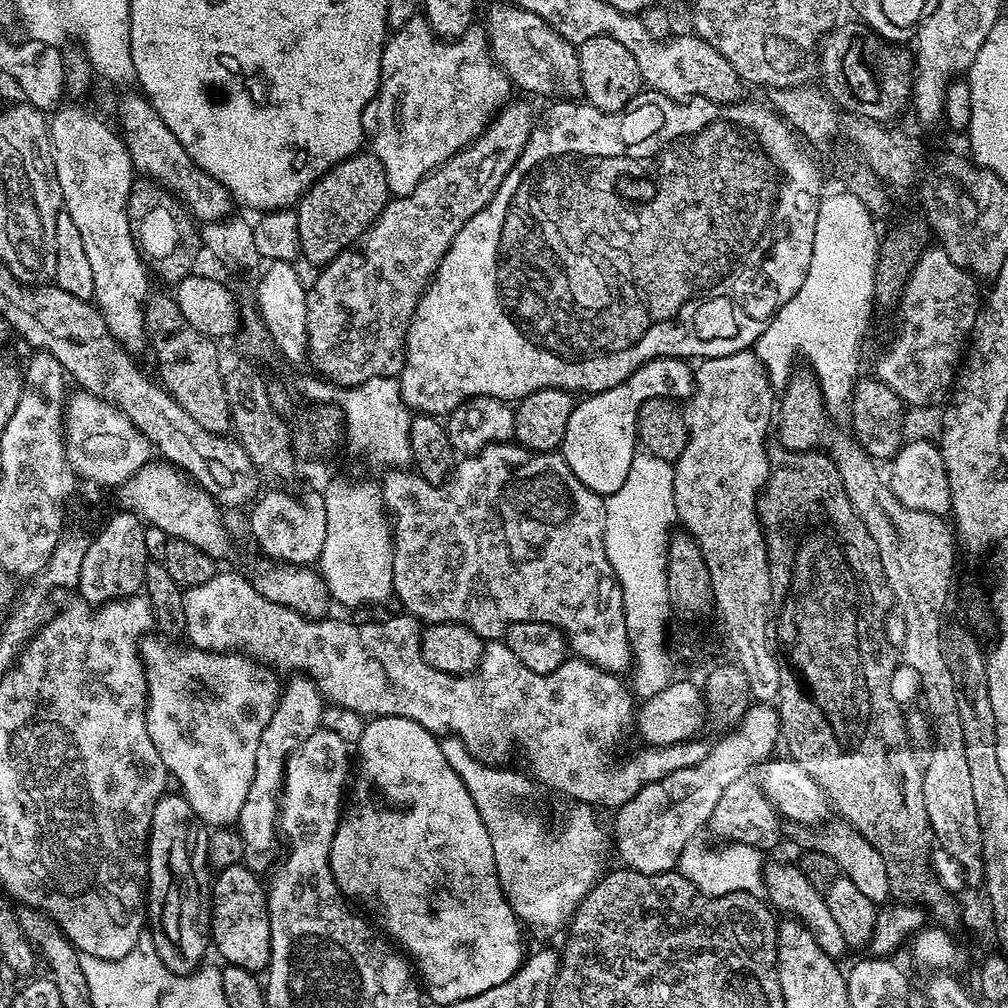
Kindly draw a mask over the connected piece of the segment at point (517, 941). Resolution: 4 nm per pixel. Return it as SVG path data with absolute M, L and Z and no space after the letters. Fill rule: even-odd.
M378 716L369 719L359 729L358 738L360 741L354 744L354 752L355 755L356 752L360 755L360 777L356 780L356 789L353 792L351 789L350 803L343 809L340 825L334 834L334 842L330 846L328 855L328 864L333 868L336 885L352 902L355 902L357 898L362 898L362 894L366 894L372 888L382 888L382 886L390 884L388 874L394 874L392 876L394 888L410 890L410 916L402 922L402 928L394 933L391 939L410 957L411 963L426 989L427 999L429 996L436 1004L450 1006L459 1000L474 998L486 990L494 990L494 986L502 986L502 982L509 980L520 969L526 959L526 951L524 952L524 936L520 933L522 922L514 914L514 910L508 904L502 886L498 882L496 863L494 862L494 845L480 817L480 804L472 797L470 790L462 782L460 773L450 766L450 762L446 762L446 757L440 749L441 741L422 726L418 726L418 722L410 722L410 718L401 716Z

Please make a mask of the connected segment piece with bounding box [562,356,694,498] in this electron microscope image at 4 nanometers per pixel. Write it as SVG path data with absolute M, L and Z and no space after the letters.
M663 356L638 366L638 370L618 386L585 395L581 399L584 401L573 407L570 422L566 422L562 455L570 470L600 496L606 498L614 494L614 490L626 482L626 474L630 474L630 462L638 444L636 417L639 408L647 399L659 396L687 401L693 387L693 365L684 358Z

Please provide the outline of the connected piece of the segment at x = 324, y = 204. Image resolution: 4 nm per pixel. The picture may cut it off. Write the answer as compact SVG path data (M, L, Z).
M376 156L373 160L356 158L356 164L347 164L344 160L342 164L344 168L340 168L336 176L326 174L328 188L324 188L324 192L312 192L312 196L304 193L294 208L300 239L299 255L315 266L328 264L328 258L338 248L361 239L390 199L386 170Z

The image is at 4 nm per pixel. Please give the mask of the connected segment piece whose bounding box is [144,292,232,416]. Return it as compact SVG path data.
M151 293L144 304L144 325L148 327L150 348L153 348L158 360L158 375L161 385L167 389L186 414L196 412L196 416L224 416L224 412L232 412L232 402L223 390L222 380L218 374L218 342L208 335L194 330L180 313L180 308L173 295Z

